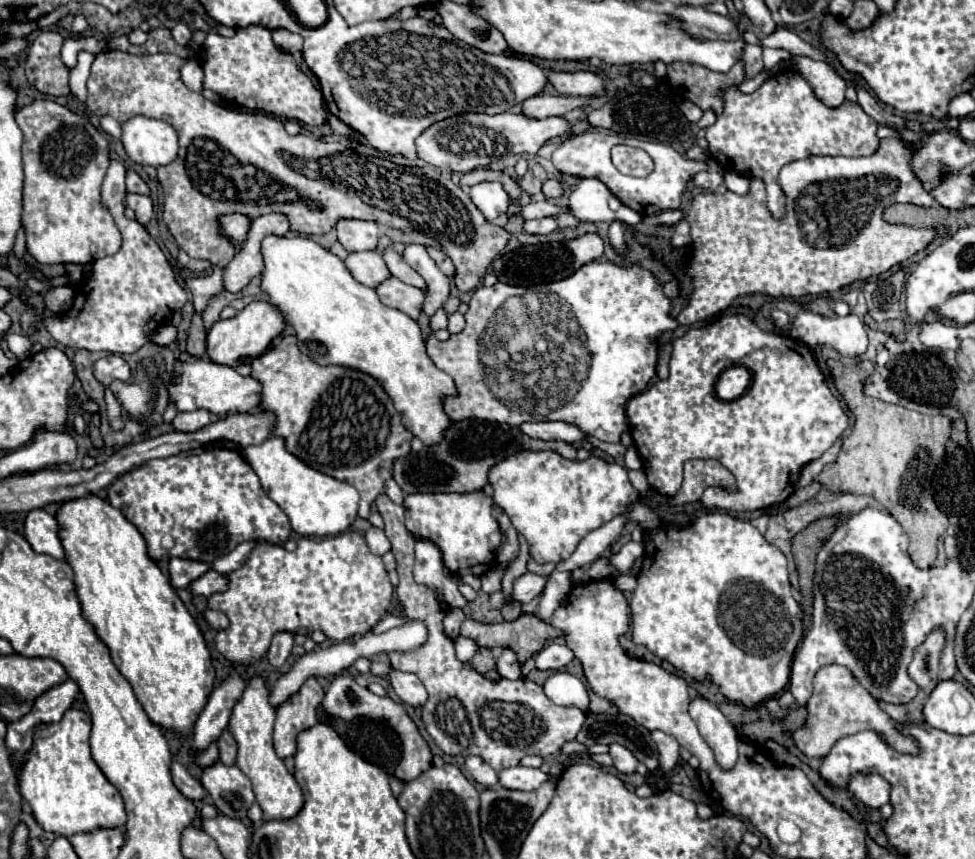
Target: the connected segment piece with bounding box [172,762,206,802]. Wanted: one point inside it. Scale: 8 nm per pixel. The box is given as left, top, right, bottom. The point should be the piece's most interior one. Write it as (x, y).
(185, 782)

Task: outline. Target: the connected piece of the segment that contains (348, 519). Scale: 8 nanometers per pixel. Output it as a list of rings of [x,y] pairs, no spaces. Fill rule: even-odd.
[[[270,436],[260,446],[244,448],[242,456],[260,476],[266,496],[272,498],[288,514],[292,530],[300,536],[334,536],[348,530],[356,520],[360,500],[356,488],[318,470],[310,470],[310,466],[286,450],[282,438]]]

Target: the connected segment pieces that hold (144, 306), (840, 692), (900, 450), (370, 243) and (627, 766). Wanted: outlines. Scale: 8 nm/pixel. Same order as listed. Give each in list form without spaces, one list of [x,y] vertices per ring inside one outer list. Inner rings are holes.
[[[112,160],[102,182],[102,204],[112,212],[122,232],[122,248],[114,256],[94,262],[92,274],[80,284],[74,306],[64,316],[42,318],[44,328],[60,344],[74,350],[104,350],[112,354],[132,354],[148,342],[148,336],[164,322],[166,316],[180,310],[188,302],[186,288],[176,280],[168,258],[136,220],[124,216],[126,168]]]
[[[830,664],[830,666],[822,666],[822,670],[818,670],[818,674],[814,676],[814,692],[812,692],[806,708],[808,708],[808,720],[802,728],[798,728],[794,732],[794,742],[810,758],[826,756],[830,752],[830,748],[834,746],[834,742],[838,742],[844,736],[858,734],[862,730],[880,732],[884,736],[884,740],[888,744],[892,744],[898,752],[918,754],[916,742],[912,738],[902,736],[896,730],[896,722],[880,710],[878,700],[870,696],[870,692],[850,674],[850,670],[846,670],[846,666]]]
[[[828,360],[834,384],[850,410],[856,414],[852,434],[846,436],[842,450],[834,464],[826,464],[818,482],[828,486],[832,492],[856,492],[876,496],[884,508],[904,526],[910,538],[910,558],[918,568],[928,568],[938,556],[938,538],[948,528],[948,516],[940,512],[932,496],[934,470],[946,454],[946,442],[952,432],[952,418],[938,414],[926,416],[908,410],[900,404],[886,404],[878,398],[864,396],[862,388],[866,378],[874,372],[874,364],[862,360],[860,364],[844,366],[840,360]],[[930,466],[930,486],[928,486]]]
[[[340,218],[336,222],[338,240],[348,250],[374,250],[380,236],[380,224],[378,222],[362,222],[354,218]]]
[[[610,744],[610,756],[614,760],[614,766],[620,772],[634,772],[638,766],[638,760],[634,758],[634,754],[630,754],[630,750],[626,750],[626,746],[622,744]]]

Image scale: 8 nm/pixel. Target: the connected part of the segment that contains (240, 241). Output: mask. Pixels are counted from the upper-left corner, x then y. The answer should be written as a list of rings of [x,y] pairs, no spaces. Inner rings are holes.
[[[222,214],[218,218],[218,226],[220,226],[222,238],[230,240],[236,250],[242,250],[246,238],[248,238],[252,220],[246,218],[246,214]]]

